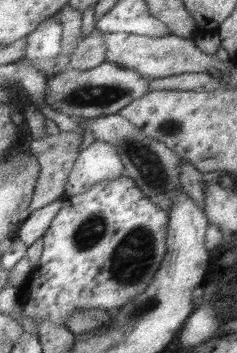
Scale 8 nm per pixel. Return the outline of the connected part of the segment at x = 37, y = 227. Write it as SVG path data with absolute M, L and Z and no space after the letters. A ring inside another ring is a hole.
M66 194L64 198L52 202L50 206L44 206L42 210L36 210L36 212L24 222L24 226L16 232L16 238L22 240L22 242L26 244L26 248L30 248L38 238L44 238L68 198L70 198L70 196Z

